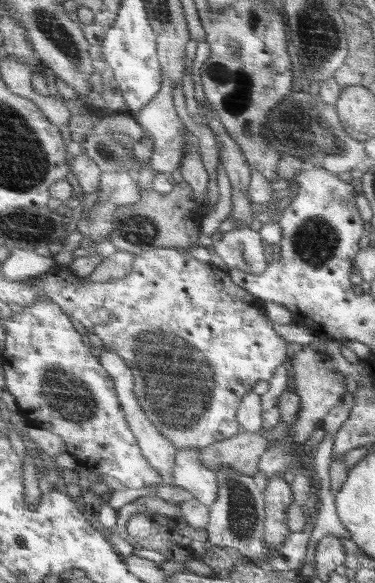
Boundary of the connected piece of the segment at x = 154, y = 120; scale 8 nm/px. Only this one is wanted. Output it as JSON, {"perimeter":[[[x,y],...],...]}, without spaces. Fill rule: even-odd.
{"perimeter":[[[161,73],[161,78],[159,94],[157,94],[157,96],[155,96],[155,98],[141,110],[141,112],[138,112],[134,118],[141,127],[150,131],[150,137],[153,139],[151,146],[154,152],[150,158],[151,165],[153,165],[159,173],[166,173],[169,175],[171,172],[181,168],[183,153],[185,153],[185,148],[187,148],[186,140],[184,140],[184,134],[187,130],[184,125],[181,125],[180,118],[177,116],[173,105],[172,92],[175,88],[175,84],[163,73]],[[180,128],[183,128],[183,143],[181,143]]]}

